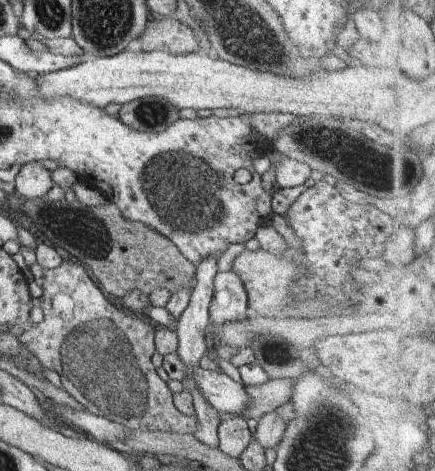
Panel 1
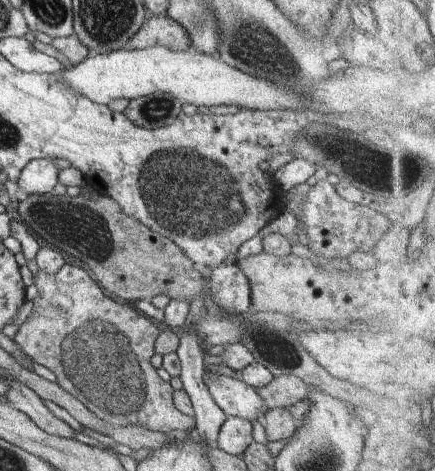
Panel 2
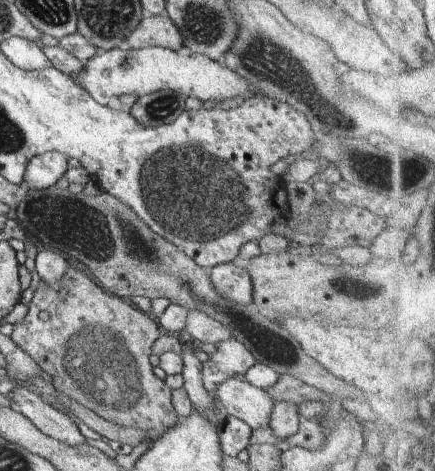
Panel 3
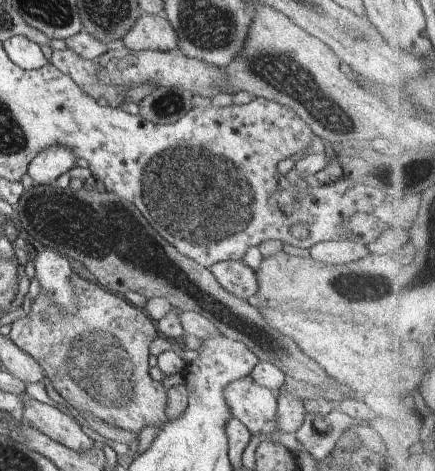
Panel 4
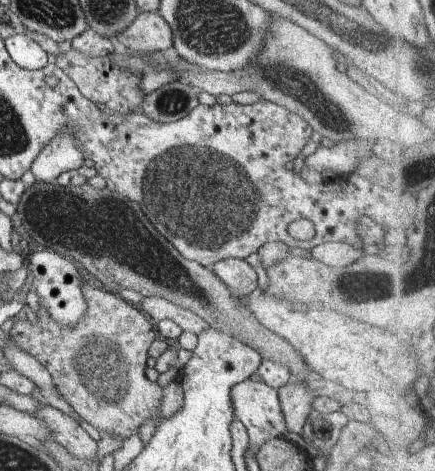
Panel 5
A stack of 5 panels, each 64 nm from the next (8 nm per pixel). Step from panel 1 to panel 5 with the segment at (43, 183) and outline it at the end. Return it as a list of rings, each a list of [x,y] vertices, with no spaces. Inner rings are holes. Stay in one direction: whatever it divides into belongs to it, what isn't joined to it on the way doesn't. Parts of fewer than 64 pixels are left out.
[[[67,130],[54,136],[38,153],[30,171],[36,183],[56,182],[62,172],[77,170],[84,165],[84,154],[77,146],[74,136]]]

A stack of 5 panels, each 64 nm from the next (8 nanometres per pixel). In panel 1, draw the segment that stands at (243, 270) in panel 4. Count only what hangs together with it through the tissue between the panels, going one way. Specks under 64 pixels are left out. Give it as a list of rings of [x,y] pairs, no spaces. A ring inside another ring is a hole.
[[[232,270],[217,272],[210,306],[212,326],[247,317],[248,296],[242,280]]]

